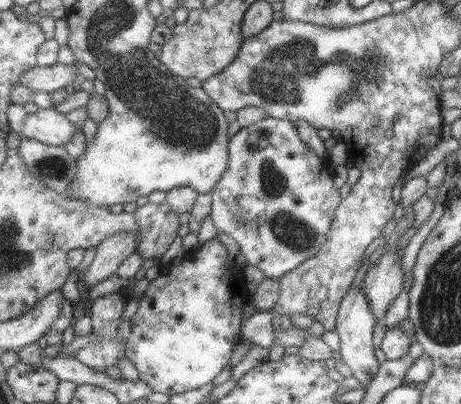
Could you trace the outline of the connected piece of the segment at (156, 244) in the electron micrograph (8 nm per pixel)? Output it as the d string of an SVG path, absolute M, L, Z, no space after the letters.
M166 201L160 204L148 202L138 207L133 214L140 225L140 244L137 247L137 252L144 260L159 260L176 240L177 230L180 228L180 214L174 212Z

